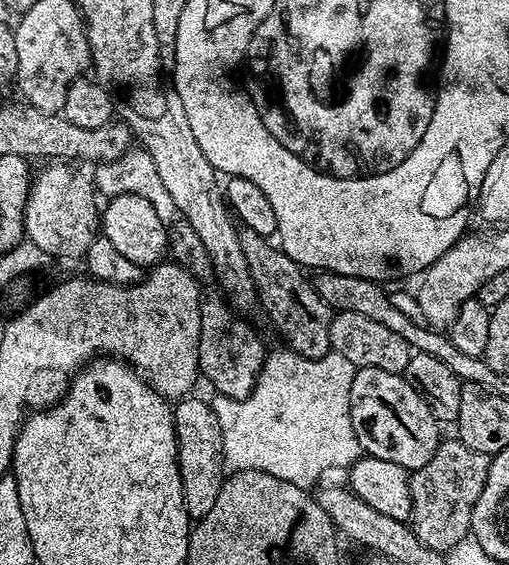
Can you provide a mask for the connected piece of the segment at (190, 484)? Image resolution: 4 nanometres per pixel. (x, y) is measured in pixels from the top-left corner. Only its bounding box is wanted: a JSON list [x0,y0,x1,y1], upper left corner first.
[173,396,226,520]

